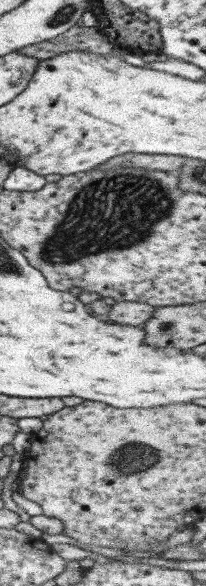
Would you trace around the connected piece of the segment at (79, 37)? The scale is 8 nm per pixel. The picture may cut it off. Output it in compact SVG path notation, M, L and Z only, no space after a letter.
M74 25L64 34L20 48L16 54L25 54L25 56L30 56L38 61L50 59L66 52L81 51L104 55L114 53L116 50L114 43L100 34L96 27Z

